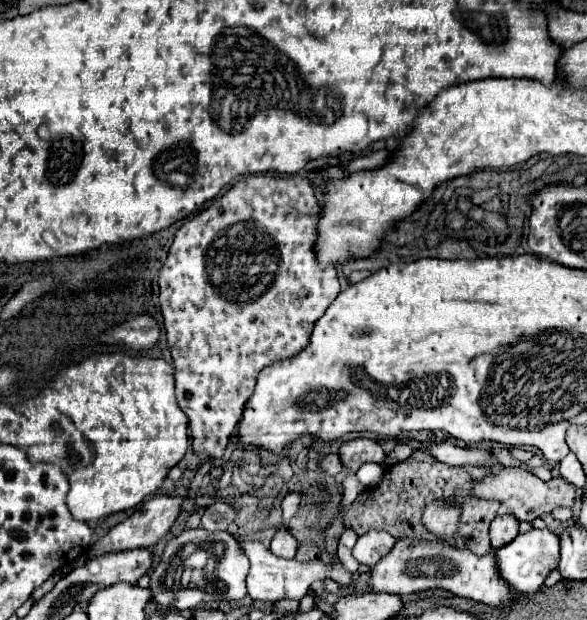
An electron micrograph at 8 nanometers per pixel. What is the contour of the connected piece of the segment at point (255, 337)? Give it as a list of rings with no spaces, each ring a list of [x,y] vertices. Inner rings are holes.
[[[250,175],[244,177],[240,181],[236,181],[220,199],[214,199],[212,205],[204,211],[200,211],[198,215],[194,215],[192,219],[188,219],[176,233],[174,243],[170,247],[168,259],[160,271],[160,311],[164,317],[164,329],[166,329],[166,345],[172,353],[174,359],[174,367],[176,367],[176,399],[180,409],[188,415],[190,419],[190,431],[194,435],[192,439],[192,447],[194,447],[194,455],[198,457],[222,457],[224,449],[228,445],[228,439],[232,437],[246,401],[252,397],[254,393],[254,385],[256,379],[260,375],[260,371],[280,359],[292,357],[298,351],[302,351],[308,345],[310,333],[314,329],[314,323],[322,317],[322,313],[330,307],[330,303],[336,299],[336,295],[340,293],[340,283],[336,277],[336,269],[328,267],[328,269],[320,269],[316,263],[316,253],[314,253],[314,241],[316,241],[316,223],[318,223],[318,199],[316,199],[316,191],[312,187],[312,183],[304,177],[292,175],[292,177],[262,177],[262,175]]]

